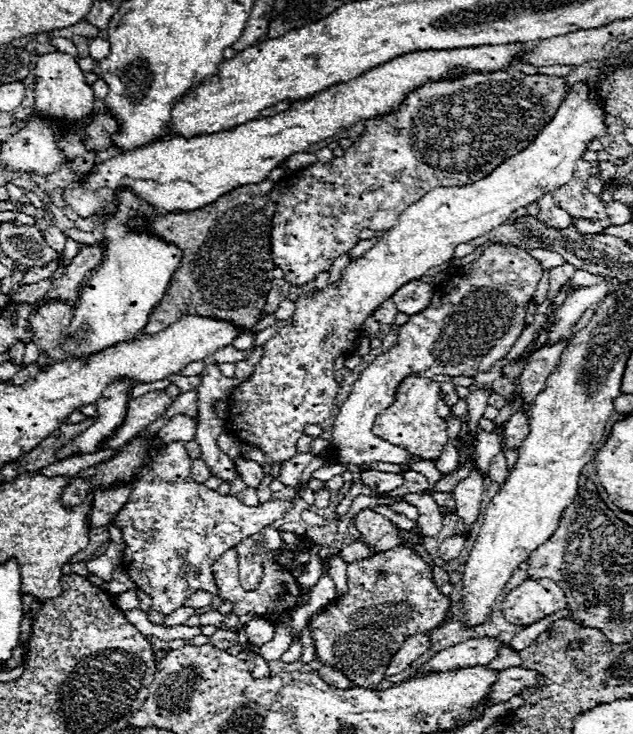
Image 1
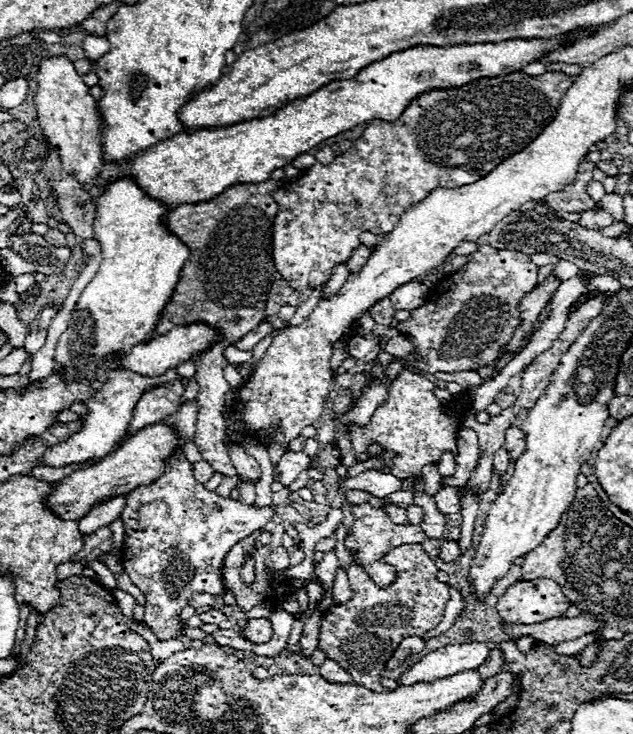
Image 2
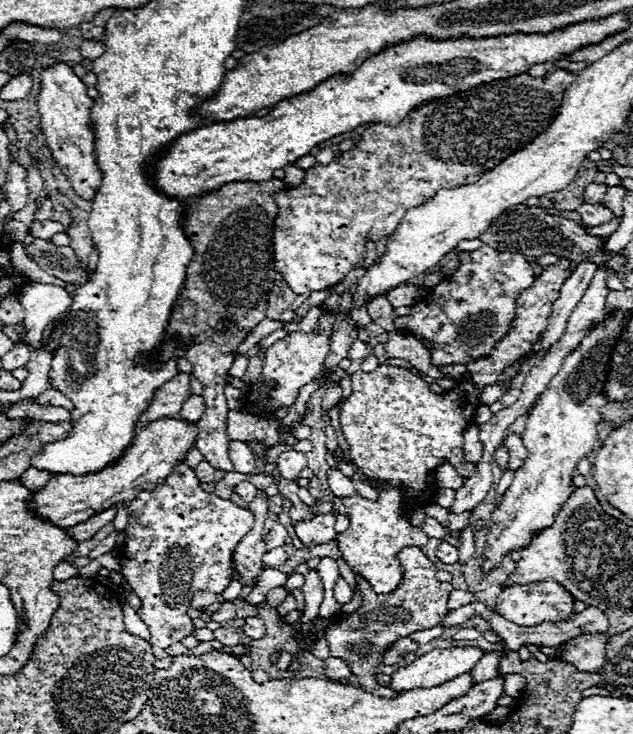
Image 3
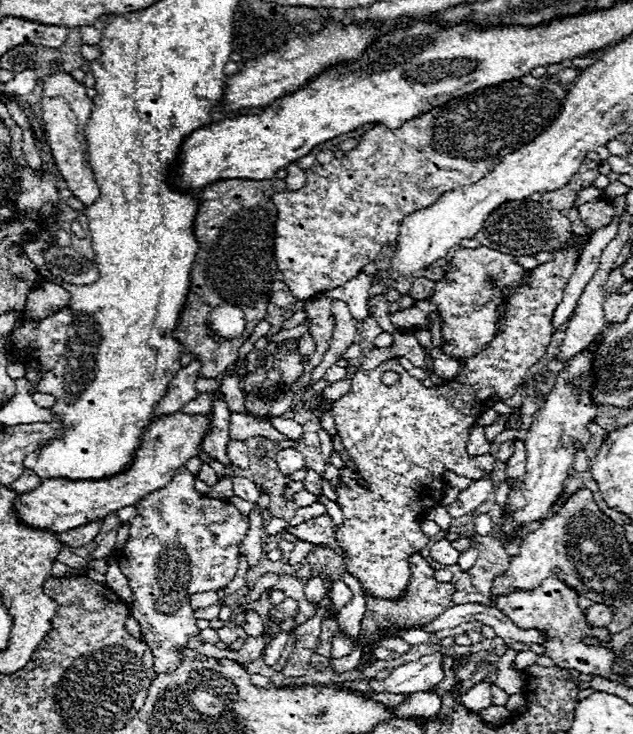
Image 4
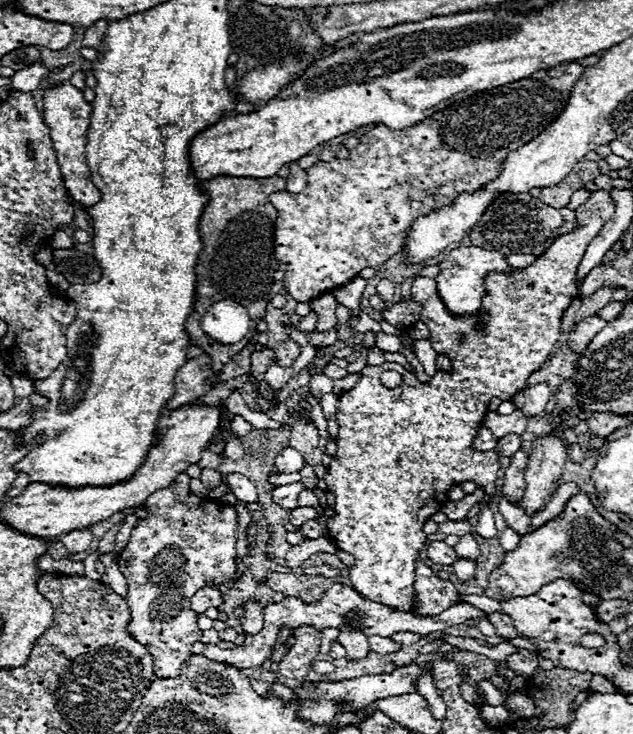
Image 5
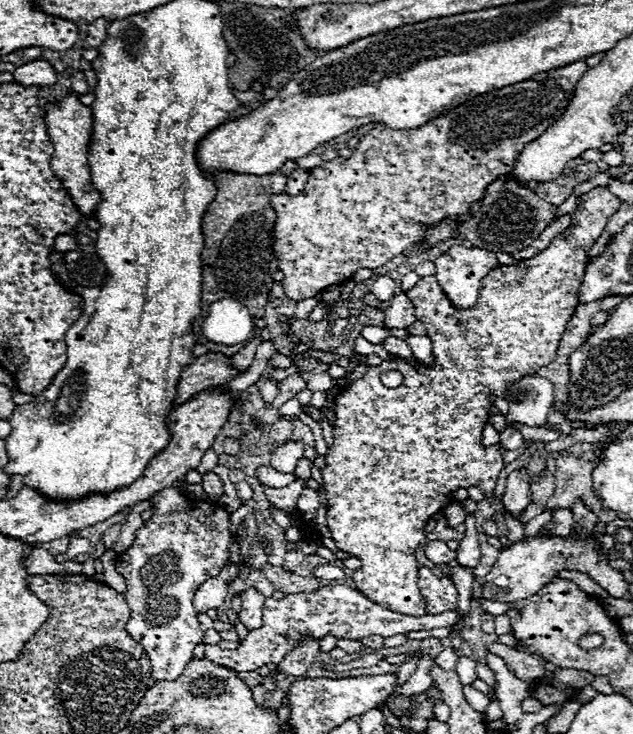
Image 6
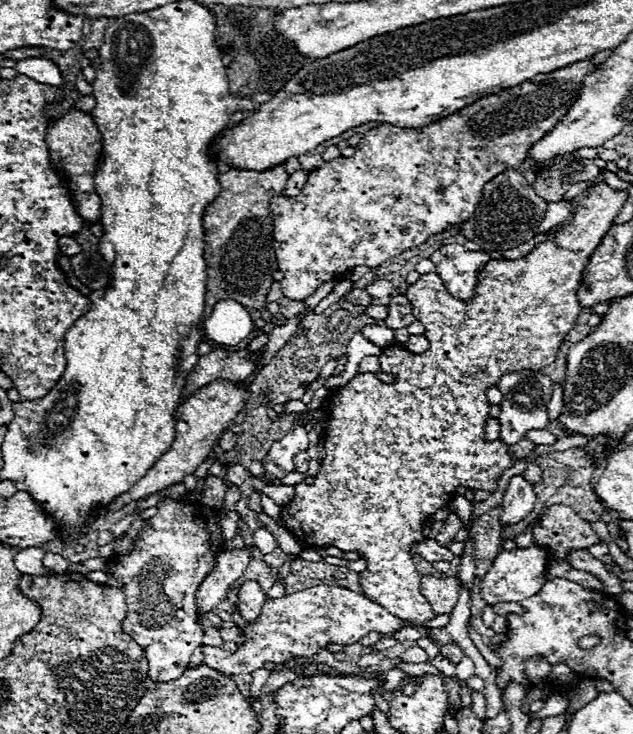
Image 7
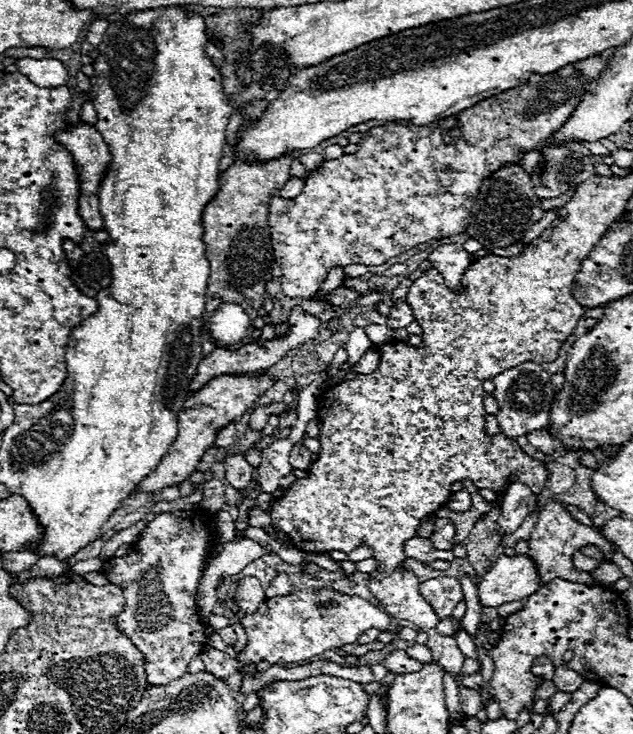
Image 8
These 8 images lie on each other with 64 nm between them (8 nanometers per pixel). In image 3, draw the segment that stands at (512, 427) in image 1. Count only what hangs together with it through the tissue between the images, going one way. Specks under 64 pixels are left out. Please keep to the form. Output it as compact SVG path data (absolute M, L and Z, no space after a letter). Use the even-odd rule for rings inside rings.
M514 432L508 434L508 436L504 438L504 446L508 448L508 454L510 454L510 464L508 464L508 468L510 468L510 470L520 468L522 462L524 462L524 458L526 458L526 448L524 448L524 442L522 442L520 434L514 434Z

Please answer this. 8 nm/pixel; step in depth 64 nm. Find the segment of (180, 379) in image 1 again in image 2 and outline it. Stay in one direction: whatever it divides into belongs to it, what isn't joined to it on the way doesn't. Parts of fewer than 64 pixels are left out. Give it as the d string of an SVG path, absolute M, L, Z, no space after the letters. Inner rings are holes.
M118 368L108 372L108 382L104 384L104 388L88 402L84 402L90 408L90 414L80 416L80 420L84 422L82 430L76 432L74 436L70 436L66 442L60 442L56 446L50 446L46 450L46 454L42 456L42 466L66 466L66 464L82 464L90 458L94 458L96 462L102 460L104 456L108 456L112 450L116 450L120 446L120 442L126 436L126 430L130 426L132 420L132 410L136 406L136 402L140 400L140 396L144 394L144 390L148 386L160 384L160 382L170 382L170 380L178 380L180 376L176 374L176 370L168 370L166 374L158 376L158 378L144 378L140 374L134 374L130 370Z

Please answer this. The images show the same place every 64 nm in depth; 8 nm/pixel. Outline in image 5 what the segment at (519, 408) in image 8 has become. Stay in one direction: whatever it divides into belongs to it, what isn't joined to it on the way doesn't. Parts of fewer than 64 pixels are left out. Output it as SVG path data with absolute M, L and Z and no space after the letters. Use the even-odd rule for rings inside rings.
M536 384L514 394L512 402L524 412L524 416L544 416L552 390L546 384ZM506 434L506 436L502 436L502 438L498 440L496 452L498 452L500 456L512 456L512 454L520 448L520 444L522 444L520 436L516 436L516 434Z

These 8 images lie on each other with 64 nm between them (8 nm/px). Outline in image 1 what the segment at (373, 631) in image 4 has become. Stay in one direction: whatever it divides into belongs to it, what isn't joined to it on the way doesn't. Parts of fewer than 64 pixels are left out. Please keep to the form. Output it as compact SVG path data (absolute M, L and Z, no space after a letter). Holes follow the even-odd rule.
M408 544L348 564L346 576L348 576L348 592L330 602L330 606L324 606L322 612L310 616L312 640L316 646L316 656L322 664L340 670L354 686L372 688L384 678L386 666L390 664L392 656L400 650L402 642L408 636L418 632L428 634L444 620L450 600L448 596L438 592L438 588L432 582L430 566L418 554L414 554Z

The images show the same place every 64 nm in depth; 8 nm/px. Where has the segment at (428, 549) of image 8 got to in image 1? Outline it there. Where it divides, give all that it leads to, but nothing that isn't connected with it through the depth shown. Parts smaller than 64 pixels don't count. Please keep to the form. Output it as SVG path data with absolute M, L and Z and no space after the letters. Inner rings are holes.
M460 532L460 534L452 536L452 538L446 538L446 540L440 542L440 546L438 546L438 556L440 556L442 560L446 560L446 562L452 560L452 558L456 558L456 556L464 550L466 542L468 542L468 538L466 538L464 532Z

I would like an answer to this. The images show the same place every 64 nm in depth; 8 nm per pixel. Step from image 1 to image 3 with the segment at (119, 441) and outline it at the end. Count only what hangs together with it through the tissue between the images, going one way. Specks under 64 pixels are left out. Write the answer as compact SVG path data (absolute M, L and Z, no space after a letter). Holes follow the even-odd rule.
M180 372L170 382L166 382L166 386L160 386L154 392L154 398L152 398L152 402L150 402L146 414L142 416L142 422L138 426L178 414L182 408L182 402L186 402L190 396L190 380L192 380L192 374Z

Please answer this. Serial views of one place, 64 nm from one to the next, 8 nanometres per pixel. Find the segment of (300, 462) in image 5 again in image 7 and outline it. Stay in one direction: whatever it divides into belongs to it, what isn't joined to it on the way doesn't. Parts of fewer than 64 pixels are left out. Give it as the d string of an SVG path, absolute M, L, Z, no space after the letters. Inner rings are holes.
M296 426L290 434L272 444L270 454L264 460L268 476L284 478L286 474L294 472L294 456L302 450L308 450L308 434L304 428Z

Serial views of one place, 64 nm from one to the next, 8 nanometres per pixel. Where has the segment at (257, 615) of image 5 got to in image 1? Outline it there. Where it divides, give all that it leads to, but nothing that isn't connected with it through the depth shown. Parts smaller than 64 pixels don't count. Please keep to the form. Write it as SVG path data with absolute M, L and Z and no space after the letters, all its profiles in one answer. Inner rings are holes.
M252 618L244 630L246 630L248 642L254 646L262 646L274 638L274 628L264 618Z

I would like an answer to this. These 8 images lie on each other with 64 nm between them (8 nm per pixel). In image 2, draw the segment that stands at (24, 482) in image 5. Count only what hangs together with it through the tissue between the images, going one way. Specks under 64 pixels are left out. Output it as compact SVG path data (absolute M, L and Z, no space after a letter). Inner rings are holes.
M86 462L86 464L70 464L70 466L62 466L62 468L52 468L52 466L36 466L30 476L38 478L38 480L46 480L46 482L58 482L66 476L70 476L72 472L76 470L82 470L86 466L90 466L92 462Z

